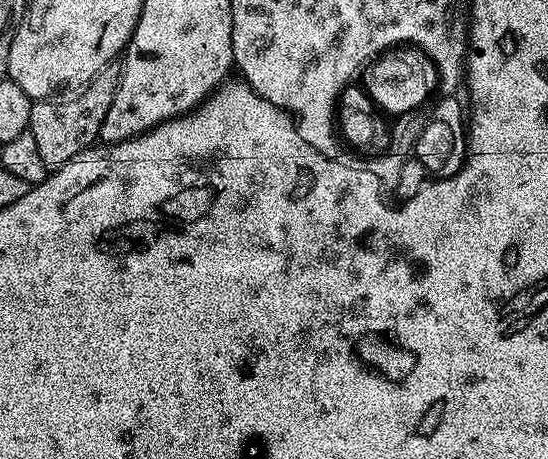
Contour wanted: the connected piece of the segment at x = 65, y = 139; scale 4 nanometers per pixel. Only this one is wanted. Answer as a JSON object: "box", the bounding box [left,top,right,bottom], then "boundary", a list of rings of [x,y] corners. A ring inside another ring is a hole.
{"box":[28,63,121,170],"boundary":[[[121,63],[105,64],[90,79],[89,84],[73,93],[75,96],[71,100],[47,98],[31,103],[28,131],[36,138],[47,170],[63,168],[68,161],[79,156],[84,149],[91,147],[98,140],[100,126],[104,126],[104,118],[112,106],[112,98],[116,98],[118,78],[121,74]]]}

